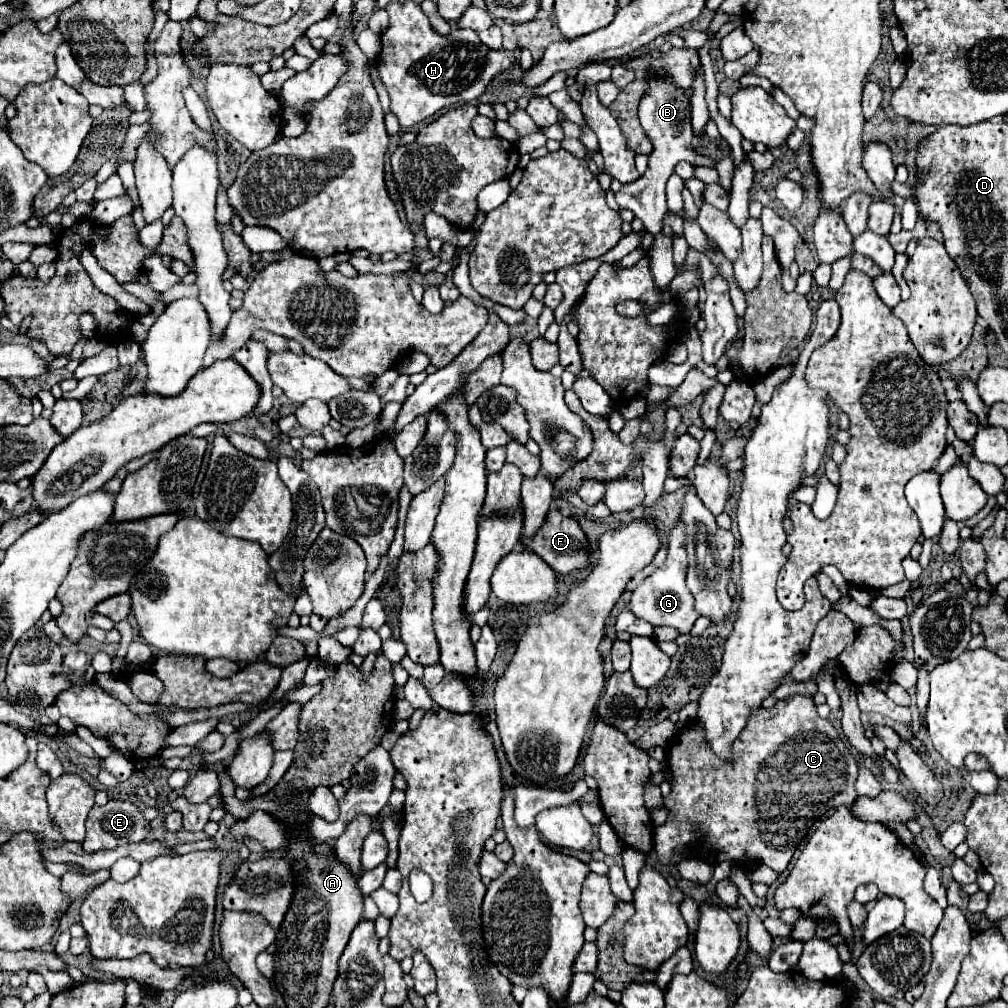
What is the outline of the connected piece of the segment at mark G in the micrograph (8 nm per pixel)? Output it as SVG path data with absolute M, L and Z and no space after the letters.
M682 519L676 521L676 525L672 527L672 531L668 533L668 557L662 563L662 567L658 571L654 571L650 577L646 577L634 591L630 597L630 611L656 625L672 625L676 627L680 633L688 633L694 625L694 621L700 617L694 611L694 597L690 597L690 591L686 589L686 525Z

